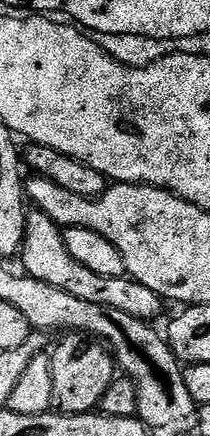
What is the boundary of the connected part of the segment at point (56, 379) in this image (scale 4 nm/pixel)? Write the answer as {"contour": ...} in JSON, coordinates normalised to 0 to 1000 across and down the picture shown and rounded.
{"contour":[[[329,764],[295,778],[310,780],[243,805],[243,883],[267,940],[295,952],[457,945],[481,931],[490,901],[510,901],[548,867],[538,807],[495,787],[429,782],[386,764]]]}

